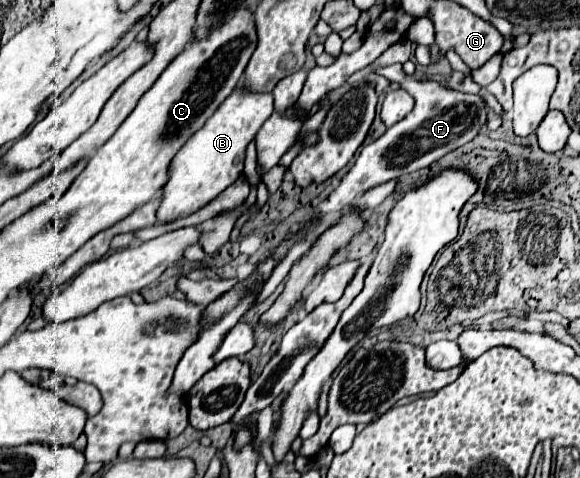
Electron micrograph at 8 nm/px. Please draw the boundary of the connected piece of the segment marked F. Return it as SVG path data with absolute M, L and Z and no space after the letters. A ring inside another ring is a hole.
M401 63L377 69L377 73L381 73L389 81L397 81L415 99L415 107L405 119L389 127L377 141L369 143L361 151L359 159L355 161L351 171L343 177L341 185L315 209L315 215L319 219L329 211L341 211L343 207L353 203L353 199L359 193L365 193L375 185L381 185L389 179L397 179L411 171L429 167L431 163L439 161L443 155L451 153L453 149L469 143L479 133L479 129L487 123L487 105L481 95L455 91L445 87L439 81L429 81L429 79L421 81L415 75L407 75Z

